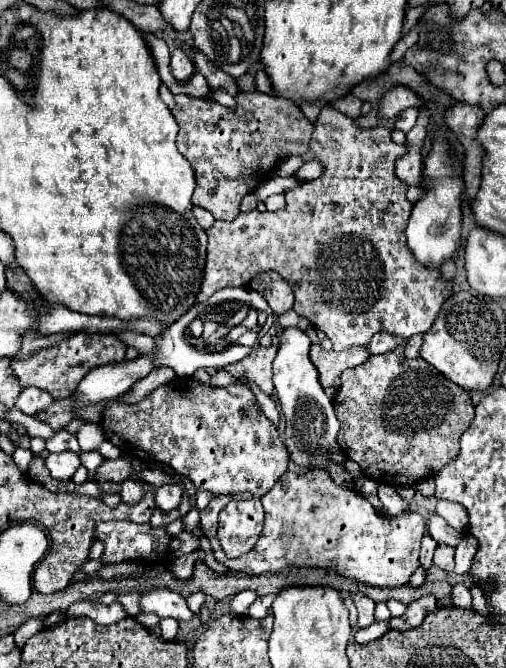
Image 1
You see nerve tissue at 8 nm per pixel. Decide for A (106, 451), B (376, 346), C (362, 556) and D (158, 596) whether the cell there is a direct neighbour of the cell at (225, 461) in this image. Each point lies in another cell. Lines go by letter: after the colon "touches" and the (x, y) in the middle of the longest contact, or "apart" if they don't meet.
A: touches (115, 446)
B: apart
C: touches (236, 494)
D: apart

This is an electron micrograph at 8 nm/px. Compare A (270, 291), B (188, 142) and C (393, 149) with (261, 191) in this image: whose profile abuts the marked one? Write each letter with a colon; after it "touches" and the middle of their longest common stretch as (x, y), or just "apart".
A: apart
B: touches (260, 182)
C: touches (292, 188)

